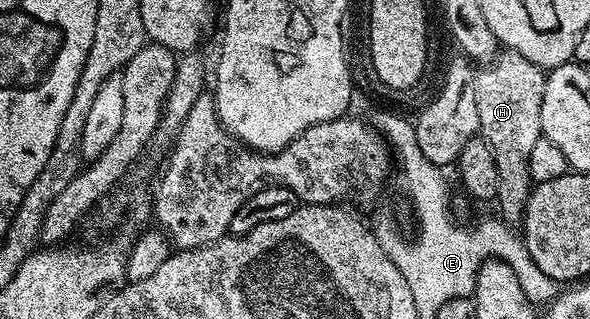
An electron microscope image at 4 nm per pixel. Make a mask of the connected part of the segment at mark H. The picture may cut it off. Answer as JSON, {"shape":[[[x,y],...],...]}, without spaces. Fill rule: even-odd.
{"shape":[[[509,50],[499,51],[489,64],[479,67],[474,74],[478,132],[486,139],[496,158],[496,175],[500,178],[496,207],[502,211],[499,212],[501,219],[511,226],[521,225],[530,197],[532,181],[528,158],[532,154],[532,146],[536,146],[543,136],[540,106],[544,103],[546,78],[547,73],[543,68],[528,62],[524,54]]]}

